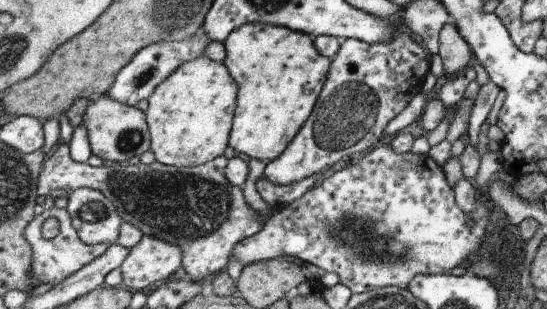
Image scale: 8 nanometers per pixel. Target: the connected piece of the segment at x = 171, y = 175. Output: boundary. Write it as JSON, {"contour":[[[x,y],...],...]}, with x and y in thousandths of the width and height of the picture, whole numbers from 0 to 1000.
{"contour":[[[110,463],[104,485],[79,531],[79,553],[71,570],[69,631],[84,638],[97,615],[113,612],[133,621],[148,608],[188,621],[205,654],[210,654],[225,715],[250,731],[263,761],[283,764],[293,780],[331,796],[336,816],[333,867],[344,900],[364,919],[371,906],[411,877],[420,854],[420,828],[430,816],[430,796],[437,783],[452,777],[455,764],[472,757],[486,718],[481,693],[470,693],[455,667],[455,654],[448,647],[444,608],[422,595],[410,557],[395,550],[388,531],[325,544],[283,521],[272,534],[258,524],[249,537],[214,528],[174,540],[159,524],[133,518],[128,476]]]}

